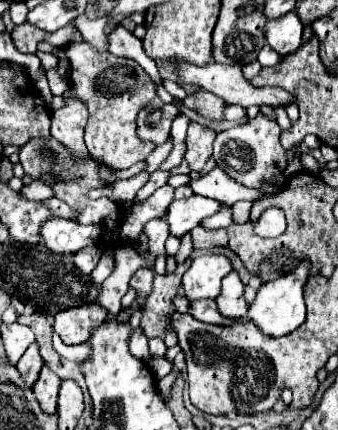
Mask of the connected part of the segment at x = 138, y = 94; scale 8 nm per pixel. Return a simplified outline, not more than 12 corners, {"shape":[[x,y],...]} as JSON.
{"shape":[[65,49],[71,81],[89,107],[85,145],[127,169],[155,145],[133,129],[157,97],[131,59]]}

